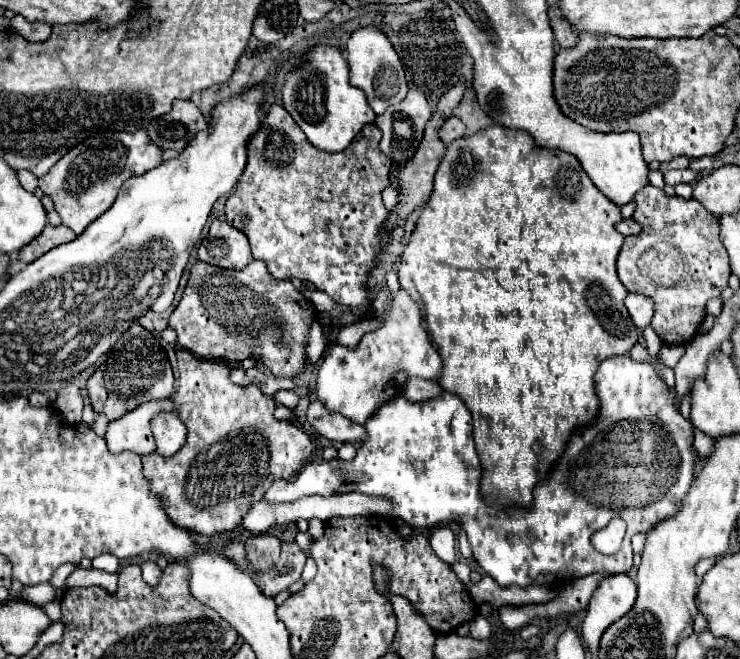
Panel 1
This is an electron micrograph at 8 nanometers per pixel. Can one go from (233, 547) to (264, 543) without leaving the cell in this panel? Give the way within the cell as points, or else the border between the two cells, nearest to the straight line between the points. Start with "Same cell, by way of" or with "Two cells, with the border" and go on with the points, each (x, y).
Two cells, with the border (243, 543), (245, 561), (247, 562), (247, 565), (251, 567), (251, 571)

